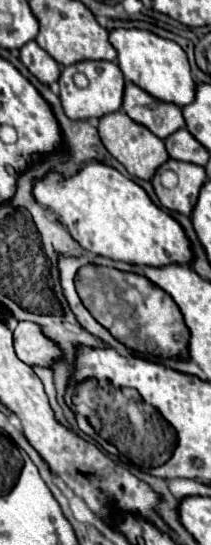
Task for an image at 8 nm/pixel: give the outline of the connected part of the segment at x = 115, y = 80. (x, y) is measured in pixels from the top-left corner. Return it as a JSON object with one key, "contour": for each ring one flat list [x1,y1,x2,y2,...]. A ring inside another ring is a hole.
{"contour":[[83,60,83,62,71,64,71,66,67,66,67,68,61,70,59,86,61,86,59,96,61,96,63,110,67,112,67,116,73,118,73,120,87,120,91,116,101,118,101,116,117,112,121,108,125,78,123,78,123,72,119,70,119,66,115,62,107,62,107,60],[75,72,83,72,89,78,89,86,85,90,75,88,75,84,73,84,73,74]]}

